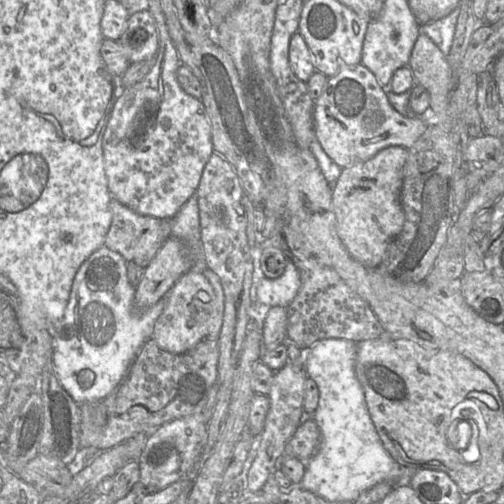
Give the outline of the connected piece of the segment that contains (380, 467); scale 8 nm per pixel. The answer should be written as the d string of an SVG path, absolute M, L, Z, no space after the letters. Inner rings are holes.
M329 338L316 342L305 352L305 370L319 388L319 403L313 419L321 432L319 451L306 462L300 486L328 503L354 502L359 495L383 481L394 481L395 487L408 486L413 474L420 469L407 469L396 462L384 448L371 419L363 387L355 373L357 343L346 339Z

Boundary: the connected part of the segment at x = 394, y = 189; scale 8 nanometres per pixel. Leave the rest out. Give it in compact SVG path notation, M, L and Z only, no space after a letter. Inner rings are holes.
M390 146L367 161L344 168L332 187L332 208L336 229L349 255L367 268L377 268L390 242L404 224L400 203L404 167L408 149Z

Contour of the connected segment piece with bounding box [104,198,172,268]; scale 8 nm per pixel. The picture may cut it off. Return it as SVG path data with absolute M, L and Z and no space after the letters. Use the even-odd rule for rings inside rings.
M117 199L110 203L112 222L105 237L104 246L119 253L127 262L133 261L146 268L162 245L171 237L171 219L161 219L136 213Z

